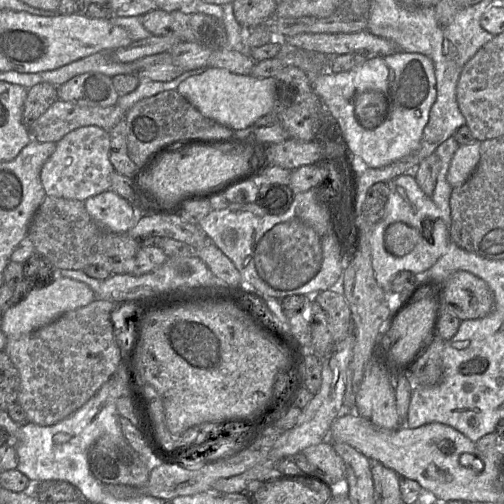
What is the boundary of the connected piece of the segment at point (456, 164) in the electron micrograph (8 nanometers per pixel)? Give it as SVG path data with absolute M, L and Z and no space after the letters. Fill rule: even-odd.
M474 139L469 144L460 145L454 153L447 172L447 181L452 188L461 186L475 171L480 159L481 142L482 141Z

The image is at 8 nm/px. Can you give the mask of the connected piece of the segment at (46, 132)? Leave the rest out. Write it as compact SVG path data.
M57 99L31 125L31 139L57 143L69 132L84 126L97 126L110 131L126 112L118 105L109 107L81 106Z

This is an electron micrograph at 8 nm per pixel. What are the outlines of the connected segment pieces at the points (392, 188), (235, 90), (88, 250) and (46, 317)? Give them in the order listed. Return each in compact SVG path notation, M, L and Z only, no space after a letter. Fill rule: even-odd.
M413 174L399 175L387 183L388 200L382 218L372 230L370 249L375 279L386 294L392 294L391 282L395 275L401 271L419 275L430 269L446 253L450 243L450 234L436 204L421 190Z
M206 67L202 74L182 81L176 91L205 117L239 131L251 127L262 116L272 112L275 89L275 77L256 78L234 74L222 68Z
M46 195L35 212L27 235L35 251L46 257L54 268L83 271L94 265L112 274L133 275L135 257L141 245L127 233L104 231L89 215L85 203Z
M58 276L47 287L32 289L25 299L6 310L1 318L1 330L7 339L18 338L51 323L69 311L87 306L94 300L95 294L88 285Z

